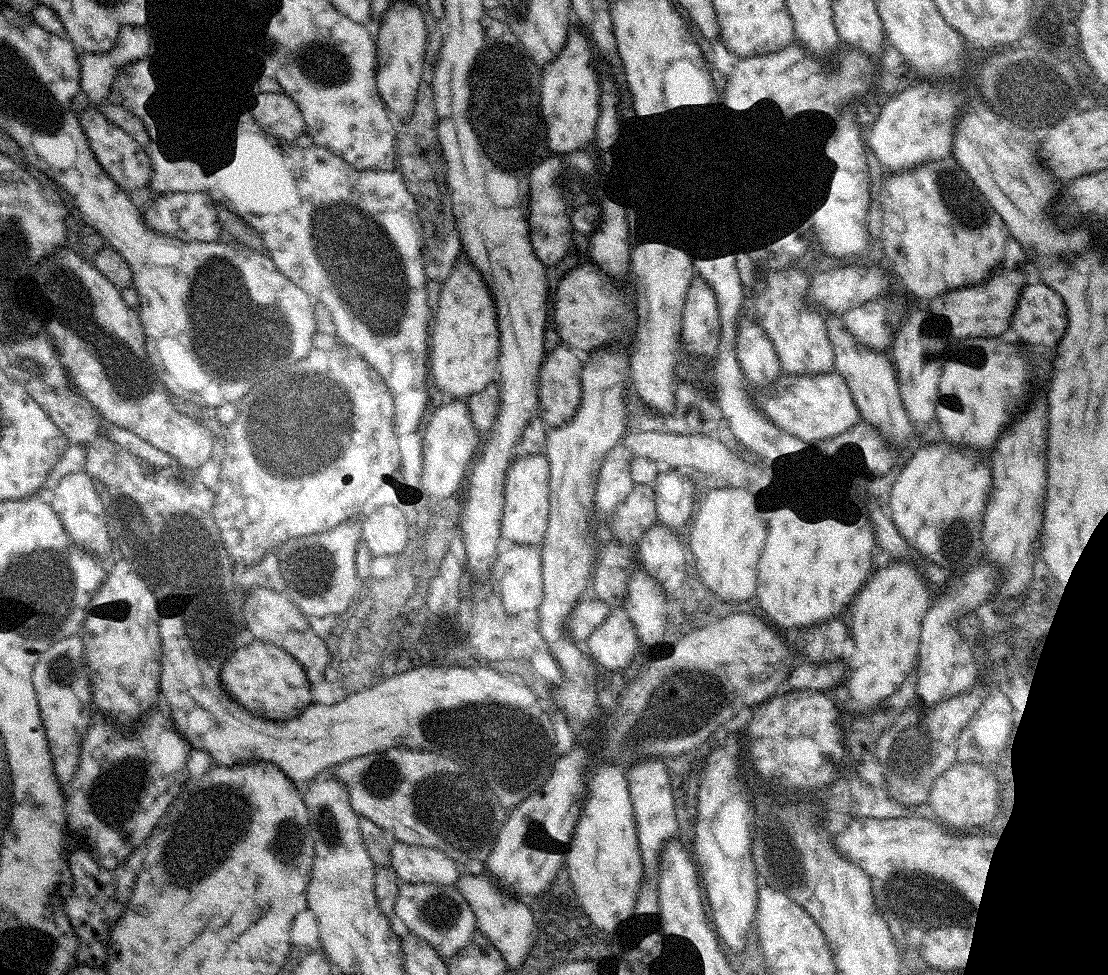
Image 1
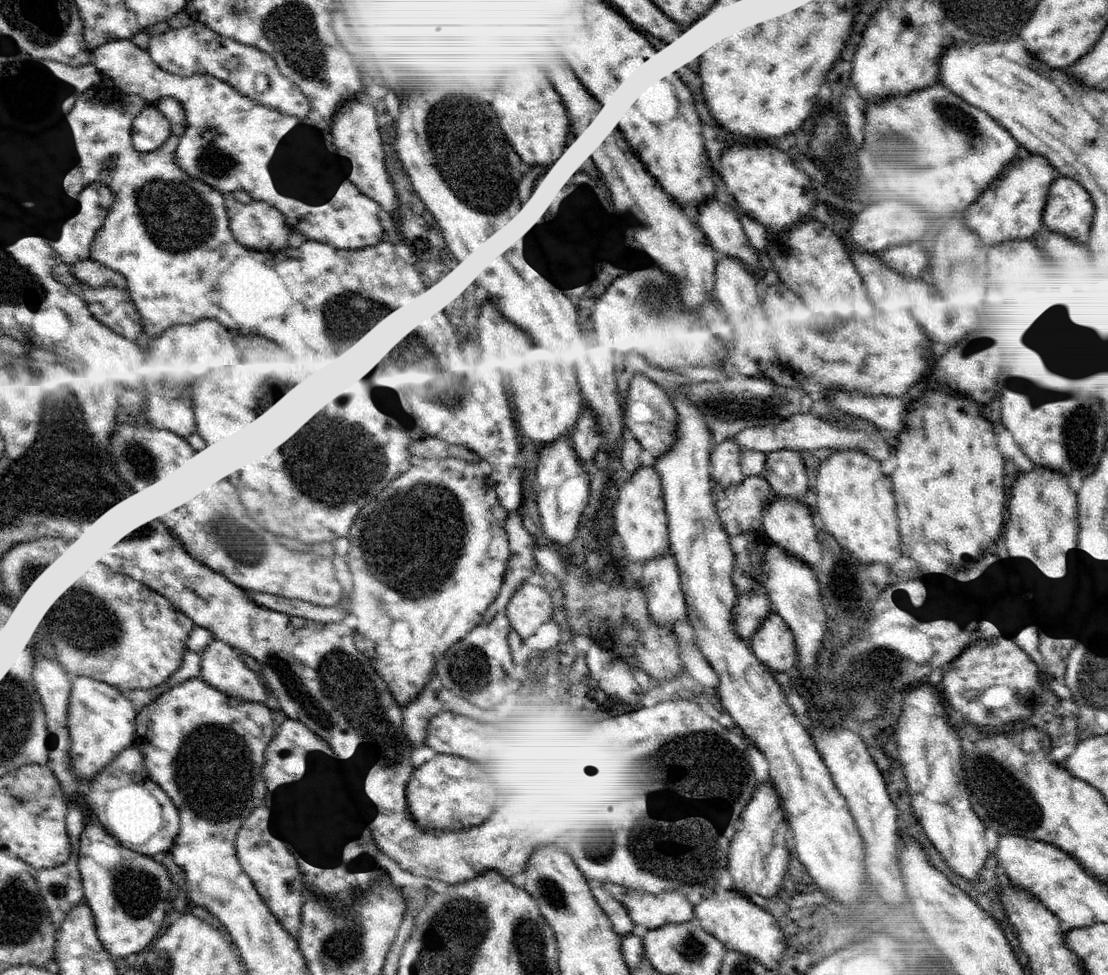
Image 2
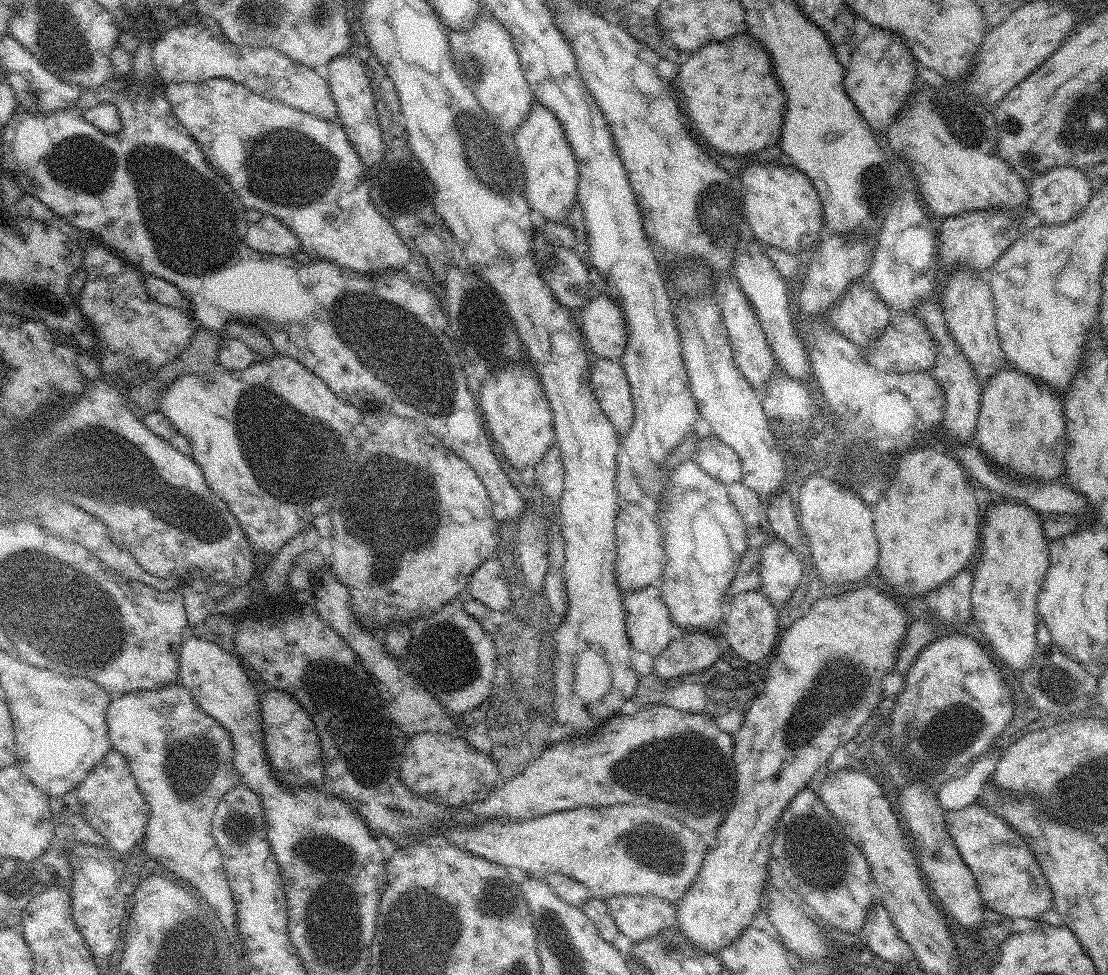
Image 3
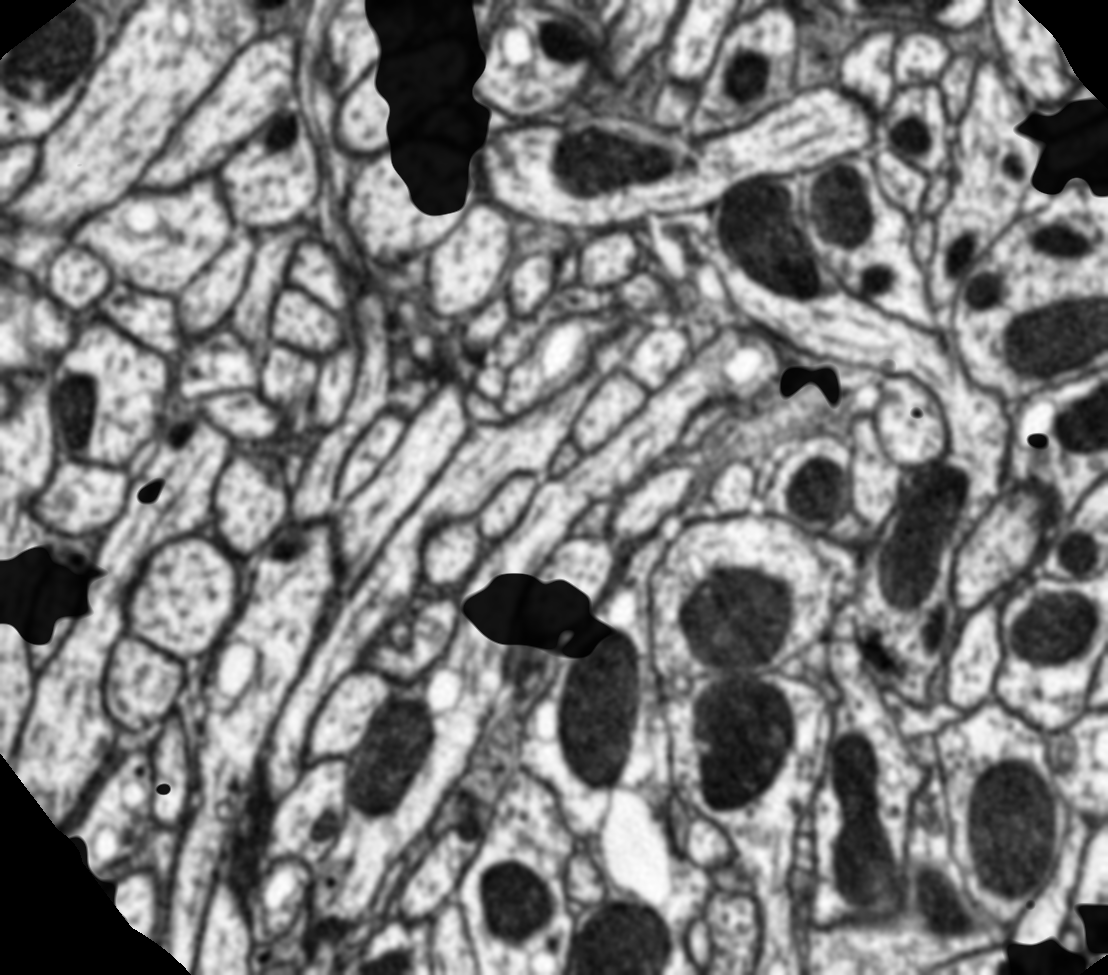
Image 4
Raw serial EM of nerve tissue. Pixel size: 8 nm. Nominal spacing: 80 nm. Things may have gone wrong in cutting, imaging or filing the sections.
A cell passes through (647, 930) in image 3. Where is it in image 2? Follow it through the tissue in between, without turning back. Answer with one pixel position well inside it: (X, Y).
(648, 912)

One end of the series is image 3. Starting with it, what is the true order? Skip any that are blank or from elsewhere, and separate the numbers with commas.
3, 4, 1, 2

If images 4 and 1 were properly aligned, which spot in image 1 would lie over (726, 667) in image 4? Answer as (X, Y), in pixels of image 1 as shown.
(281, 373)

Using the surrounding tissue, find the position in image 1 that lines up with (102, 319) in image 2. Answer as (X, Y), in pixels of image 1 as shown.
(102, 160)

